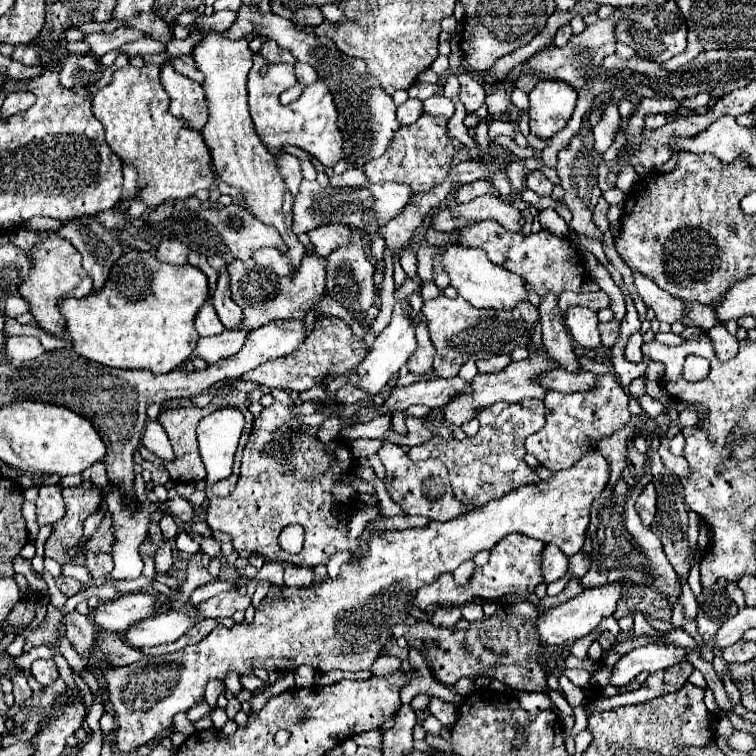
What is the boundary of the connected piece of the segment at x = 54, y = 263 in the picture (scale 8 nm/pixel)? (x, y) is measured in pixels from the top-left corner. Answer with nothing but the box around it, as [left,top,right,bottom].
[19,237,93,335]

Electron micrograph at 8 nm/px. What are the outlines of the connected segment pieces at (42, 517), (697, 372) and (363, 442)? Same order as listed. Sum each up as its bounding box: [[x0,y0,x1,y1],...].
[[35,485,65,527],[685,355,709,381],[351,438,385,458]]

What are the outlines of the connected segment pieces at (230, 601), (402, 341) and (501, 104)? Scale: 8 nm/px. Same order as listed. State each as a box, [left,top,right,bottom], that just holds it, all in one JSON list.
[[197,579,257,619],[355,279,419,397],[485,87,509,117]]

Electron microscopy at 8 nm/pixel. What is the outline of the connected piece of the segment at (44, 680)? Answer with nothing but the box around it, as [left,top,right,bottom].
[31,659,59,685]

